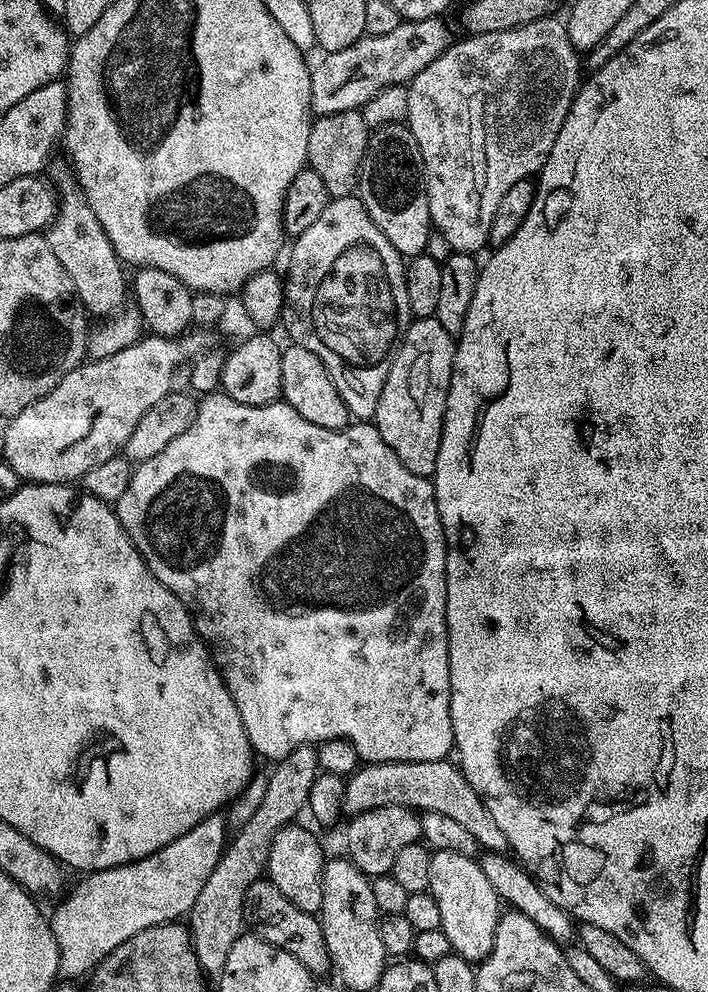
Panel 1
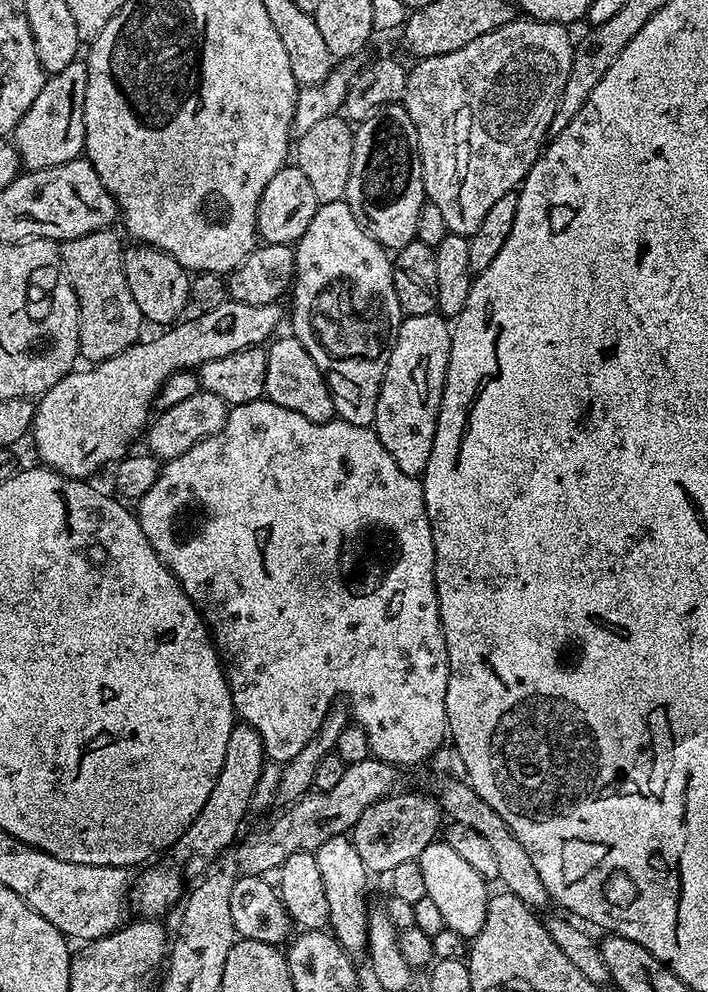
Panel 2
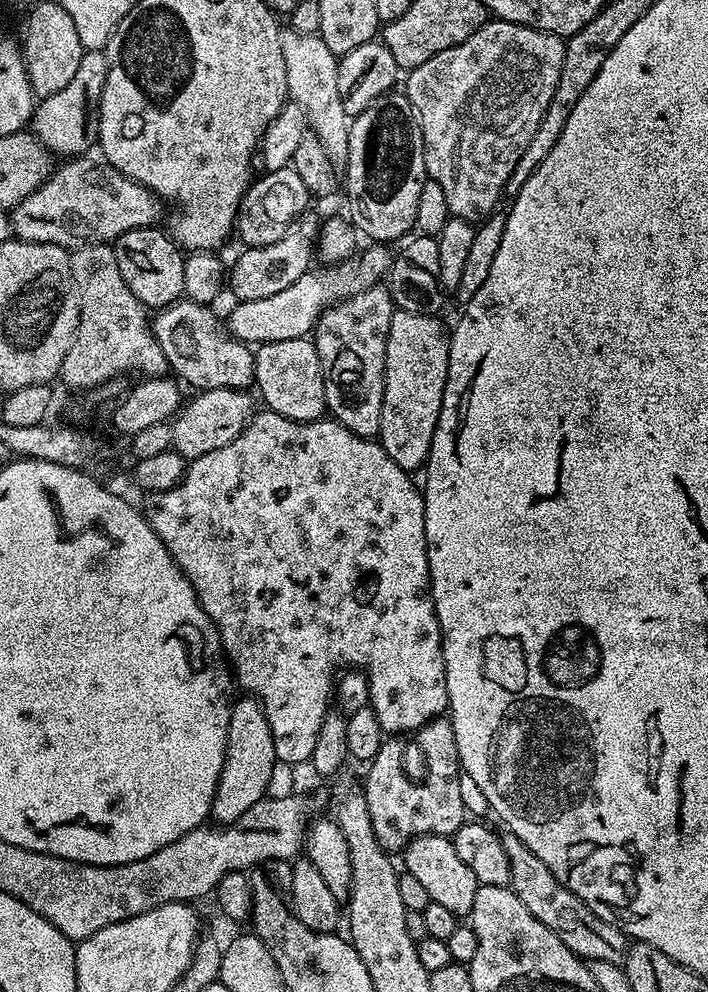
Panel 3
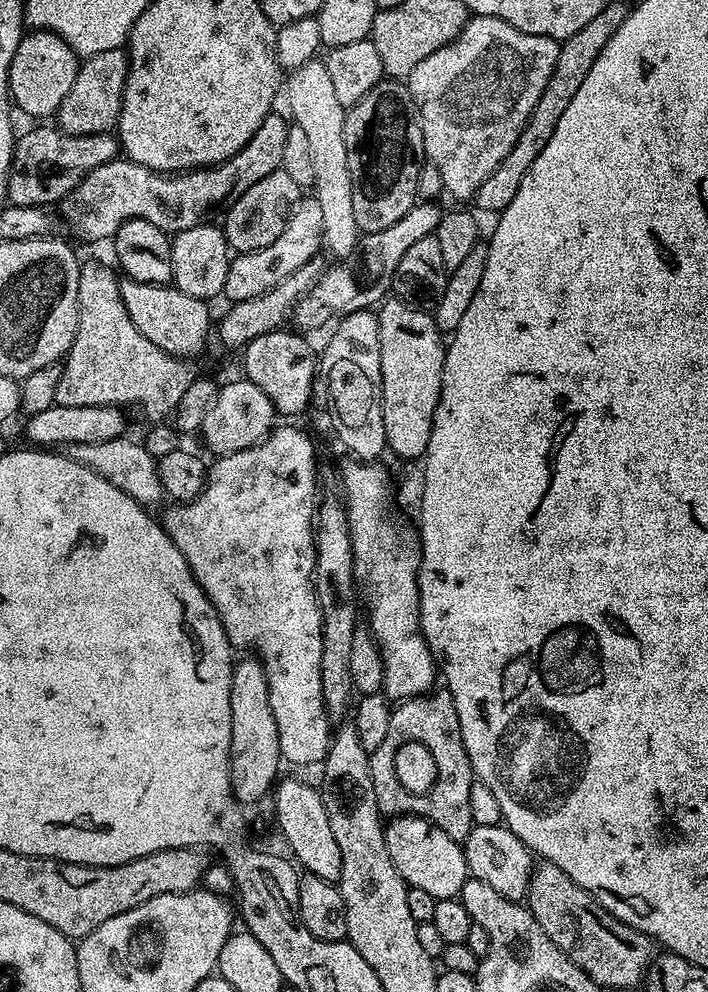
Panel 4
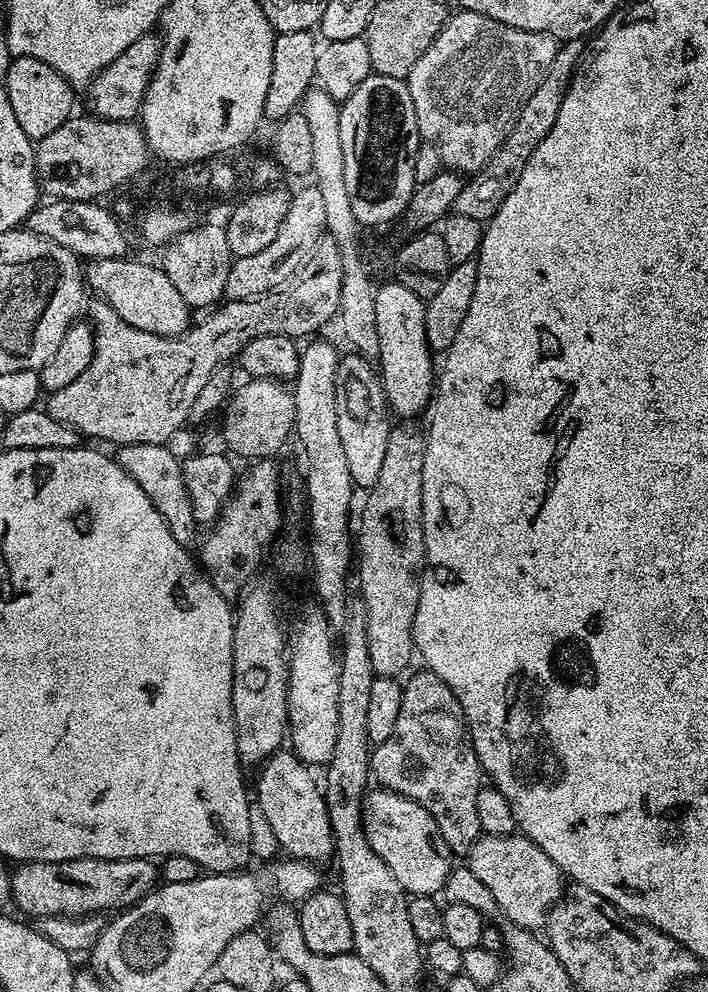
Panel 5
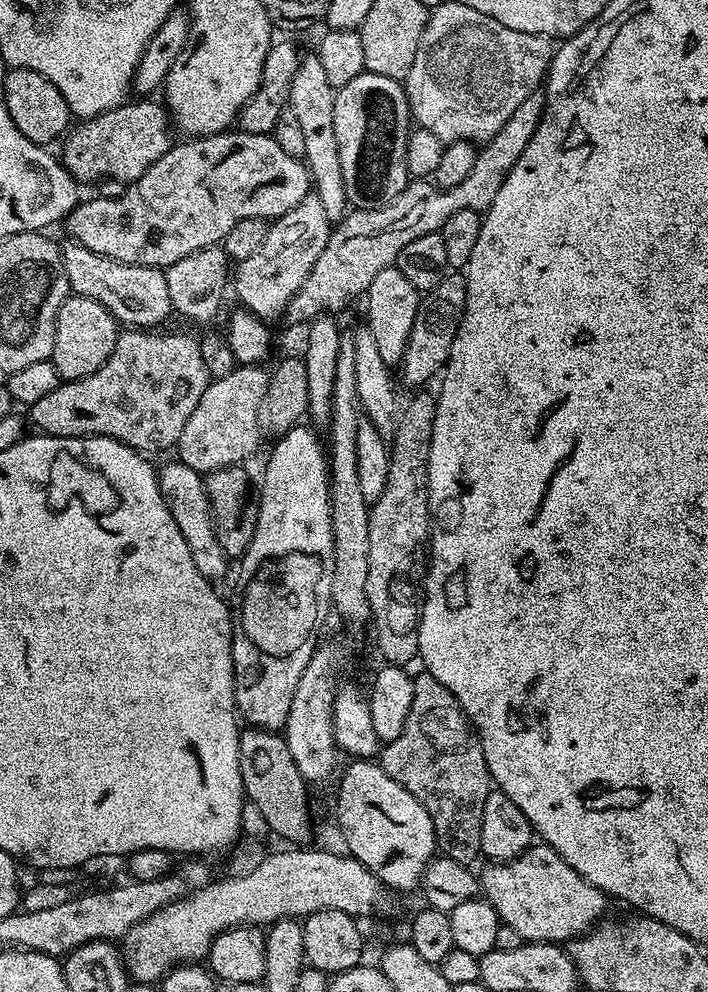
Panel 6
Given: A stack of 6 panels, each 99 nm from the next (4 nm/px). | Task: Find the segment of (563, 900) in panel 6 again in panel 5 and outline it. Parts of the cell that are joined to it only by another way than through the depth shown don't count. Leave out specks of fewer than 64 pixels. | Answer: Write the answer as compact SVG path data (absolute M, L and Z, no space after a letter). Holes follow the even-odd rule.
M481 834L474 842L474 846L470 846L466 866L489 888L490 894L494 894L494 902L499 915L501 917L504 915L508 924L516 924L520 928L543 929L547 925L550 910L565 895L566 877L564 873L550 858L550 854L546 854L546 850L539 848L529 836L523 834L505 836Z

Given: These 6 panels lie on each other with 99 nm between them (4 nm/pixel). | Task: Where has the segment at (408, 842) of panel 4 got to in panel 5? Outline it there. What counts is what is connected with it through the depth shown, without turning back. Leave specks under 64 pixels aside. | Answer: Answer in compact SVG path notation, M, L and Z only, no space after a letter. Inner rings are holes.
M377 787L375 790L369 791L364 798L364 833L374 854L378 854L378 858L382 858L382 862L386 862L386 866L390 866L390 874L394 874L394 878L398 878L405 893L412 896L431 897L443 893L444 884L454 867L454 857L452 851L446 846L446 838L442 838L442 830L438 830L434 818L430 818L430 814L426 810L422 810L422 806L418 806L418 802L400 796L396 792L389 792L387 788Z

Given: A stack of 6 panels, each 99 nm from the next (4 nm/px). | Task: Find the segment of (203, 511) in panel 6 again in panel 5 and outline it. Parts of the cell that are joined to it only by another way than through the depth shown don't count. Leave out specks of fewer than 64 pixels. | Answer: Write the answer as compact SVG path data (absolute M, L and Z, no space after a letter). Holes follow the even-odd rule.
M138 442L119 445L115 449L114 458L122 466L122 470L126 470L126 474L130 474L130 478L134 478L134 482L138 482L142 490L146 490L146 498L154 502L154 510L158 510L166 526L170 526L170 534L174 534L174 538L178 538L182 545L195 545L198 540L198 525L194 509L190 507L190 494L186 494L186 482L182 482L181 457L170 454L165 445Z

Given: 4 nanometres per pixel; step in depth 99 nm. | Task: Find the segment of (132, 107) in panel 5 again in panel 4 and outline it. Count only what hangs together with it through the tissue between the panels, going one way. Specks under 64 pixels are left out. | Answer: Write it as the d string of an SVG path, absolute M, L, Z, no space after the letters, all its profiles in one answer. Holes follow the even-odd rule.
M123 47L102 50L102 54L87 57L77 67L74 86L70 86L70 94L62 98L62 106L54 117L60 131L75 136L93 136L99 132L112 132L116 123L120 121L127 78L128 53Z

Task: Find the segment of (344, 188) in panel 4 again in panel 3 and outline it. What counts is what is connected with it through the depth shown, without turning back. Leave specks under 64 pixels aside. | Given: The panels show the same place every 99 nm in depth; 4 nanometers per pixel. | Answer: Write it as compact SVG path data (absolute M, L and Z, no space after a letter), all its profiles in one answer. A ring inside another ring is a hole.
M284 26L280 29L280 41L291 103L304 107L309 129L327 146L332 163L337 166L347 165L350 117L346 110L342 110L342 98L338 98L338 57L332 53L330 46L326 46L326 42L322 42L319 34L302 34L290 26Z

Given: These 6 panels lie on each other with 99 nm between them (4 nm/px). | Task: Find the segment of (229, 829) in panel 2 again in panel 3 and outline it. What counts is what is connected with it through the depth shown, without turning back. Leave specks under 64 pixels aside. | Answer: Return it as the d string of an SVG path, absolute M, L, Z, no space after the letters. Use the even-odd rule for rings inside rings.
M255 698L243 699L237 699L230 710L226 754L210 813L211 819L220 826L235 824L236 819L243 812L250 810L250 806L254 806L254 802L268 796L270 773L273 772L277 762L274 734L270 730L270 722L266 722L264 707Z

